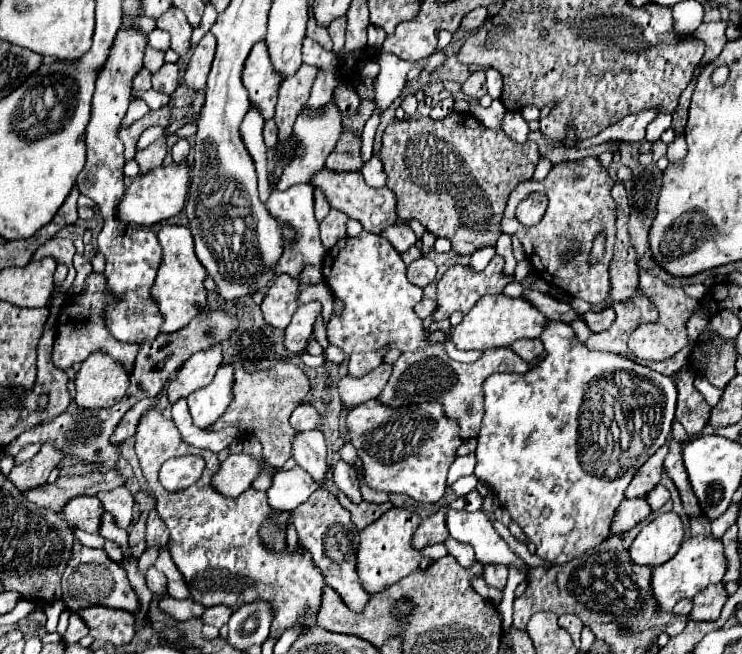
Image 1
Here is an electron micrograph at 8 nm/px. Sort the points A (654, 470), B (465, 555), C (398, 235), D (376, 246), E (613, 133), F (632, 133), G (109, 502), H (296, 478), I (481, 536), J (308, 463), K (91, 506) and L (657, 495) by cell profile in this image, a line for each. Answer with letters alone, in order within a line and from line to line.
A
B
C
D
E F
G
H
I
J
K
L

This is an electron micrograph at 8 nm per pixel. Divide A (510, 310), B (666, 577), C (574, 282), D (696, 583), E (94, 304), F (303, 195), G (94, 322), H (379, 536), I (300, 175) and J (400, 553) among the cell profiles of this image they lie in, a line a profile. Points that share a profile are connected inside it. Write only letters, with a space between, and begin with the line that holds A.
A
B D
C
E G
F
H J
I

